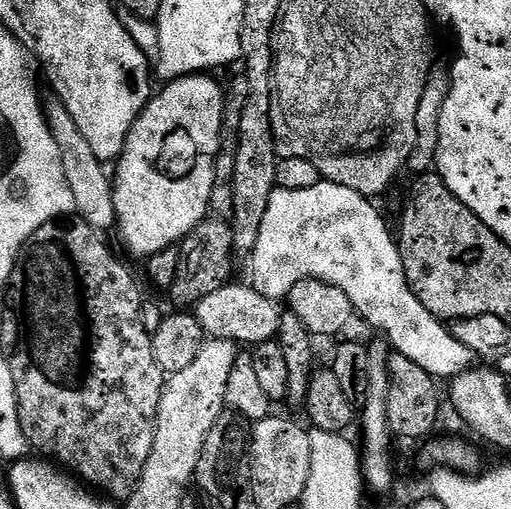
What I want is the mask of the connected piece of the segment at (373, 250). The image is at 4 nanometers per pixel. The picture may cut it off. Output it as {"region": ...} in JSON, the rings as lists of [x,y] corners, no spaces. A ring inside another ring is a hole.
{"region":[[[326,181],[309,189],[276,187],[269,197],[269,209],[265,209],[265,221],[261,221],[261,237],[257,237],[257,245],[249,256],[250,282],[255,290],[276,301],[286,300],[297,281],[316,279],[337,285],[337,289],[349,297],[356,316],[360,320],[363,318],[373,330],[380,331],[384,335],[380,336],[386,340],[394,354],[409,357],[409,361],[421,365],[425,373],[434,375],[439,381],[450,381],[470,371],[477,363],[474,353],[461,345],[461,341],[457,341],[454,330],[449,329],[444,320],[429,313],[429,309],[417,301],[407,280],[396,236],[392,228],[391,231],[387,228],[386,221],[371,203],[374,202],[368,196],[353,189],[345,189],[345,185]]]}

